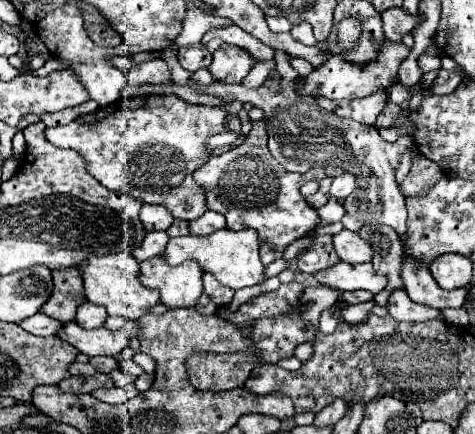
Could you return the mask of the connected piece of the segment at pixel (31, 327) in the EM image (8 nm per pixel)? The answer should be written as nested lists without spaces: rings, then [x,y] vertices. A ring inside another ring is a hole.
[[[35,314],[35,316],[29,316],[27,320],[23,322],[17,322],[21,328],[25,328],[25,332],[29,334],[35,334],[35,336],[55,336],[55,332],[63,326],[59,320],[53,320],[45,314]]]

